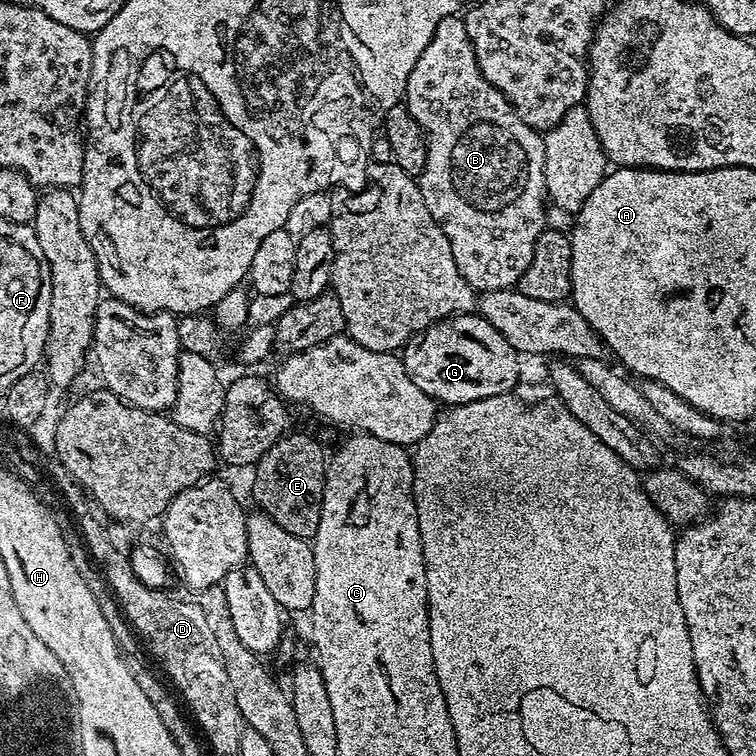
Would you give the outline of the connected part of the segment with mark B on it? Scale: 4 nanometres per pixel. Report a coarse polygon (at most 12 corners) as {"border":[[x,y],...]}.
{"border":[[459,15],[406,82],[420,193],[476,290],[515,286],[544,224],[543,135]]}

